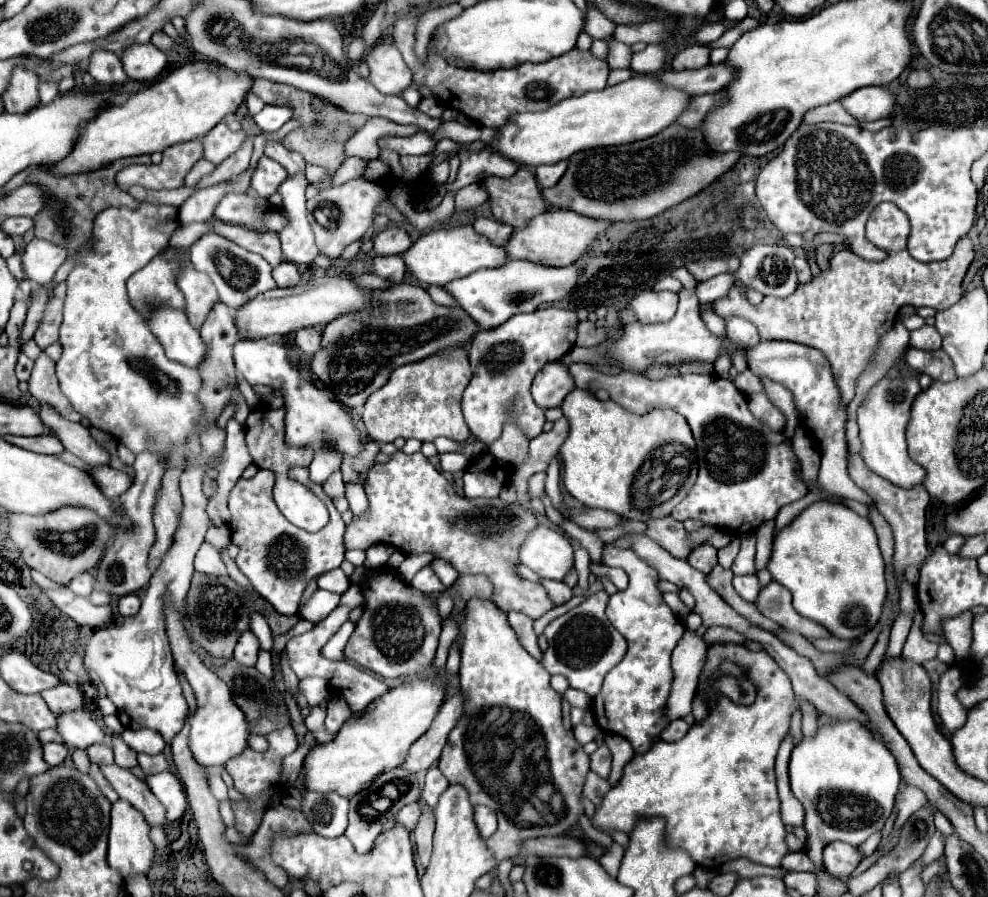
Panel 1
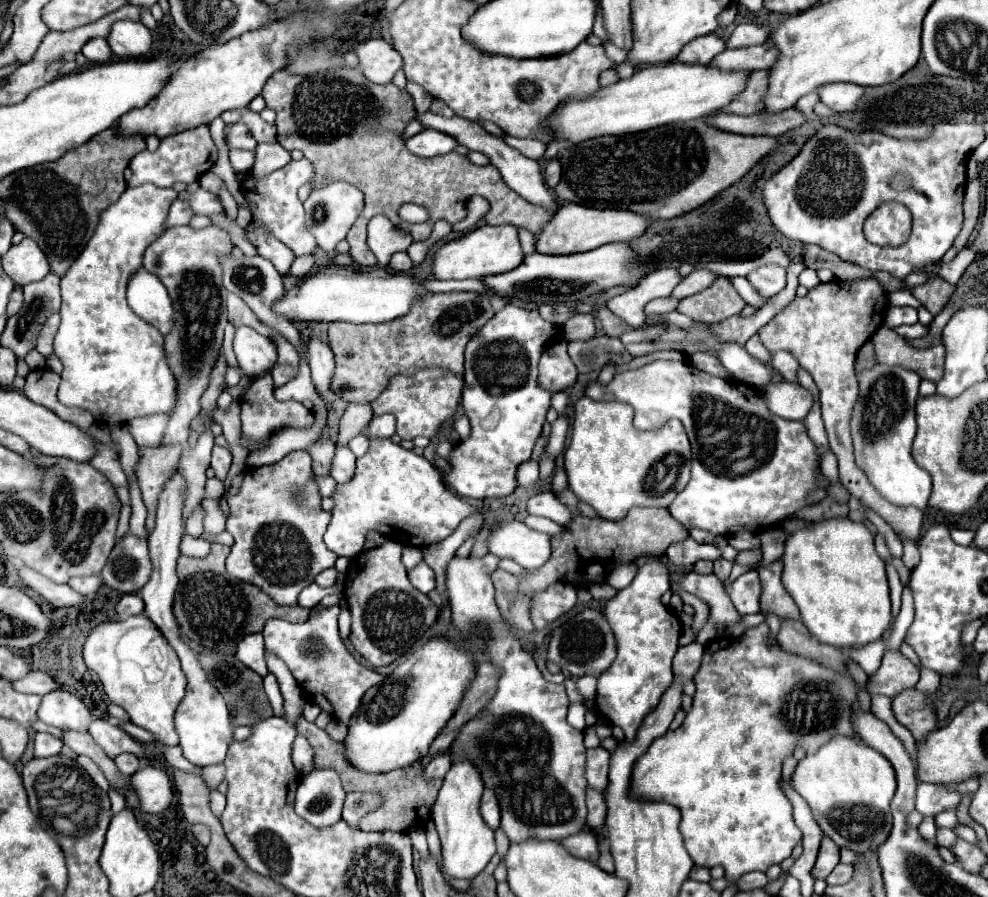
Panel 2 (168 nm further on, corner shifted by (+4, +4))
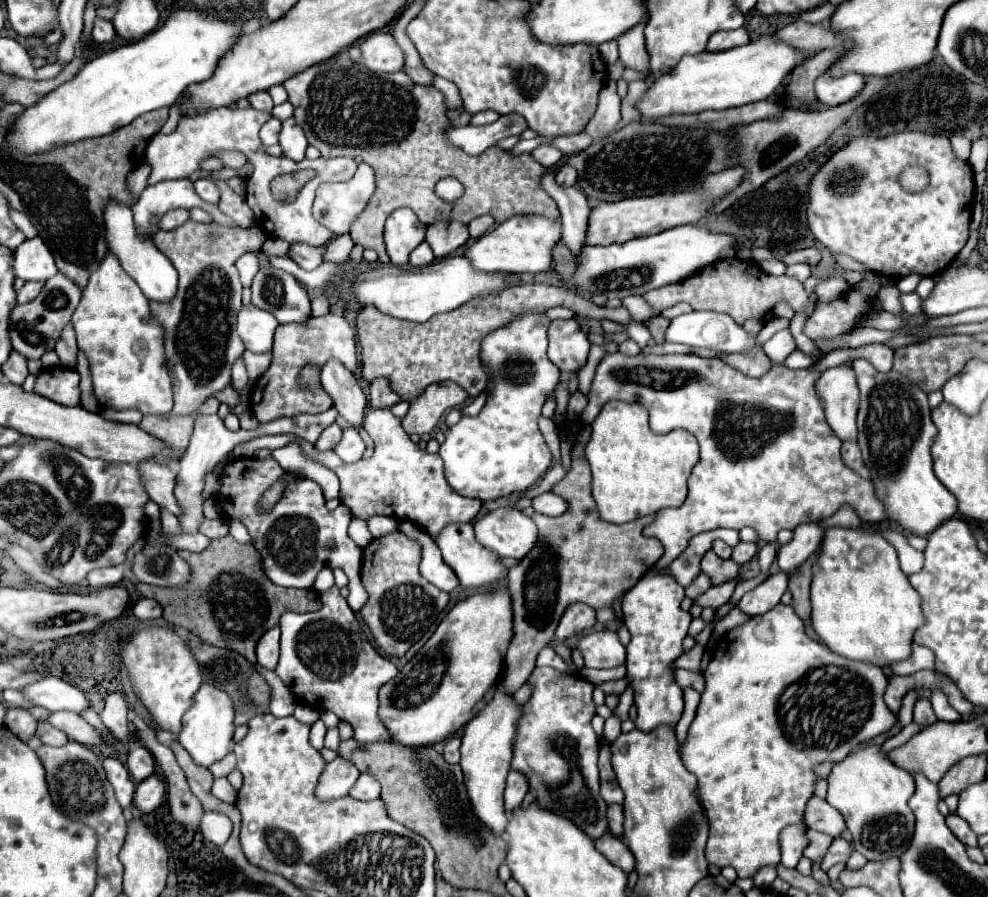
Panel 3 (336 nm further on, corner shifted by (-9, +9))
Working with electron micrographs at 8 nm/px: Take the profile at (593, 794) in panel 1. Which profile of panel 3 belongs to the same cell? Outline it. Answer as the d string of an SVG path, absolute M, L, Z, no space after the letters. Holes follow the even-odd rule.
M609 803L607 805L607 821L609 821L609 831L619 837L623 833L623 807L617 803Z

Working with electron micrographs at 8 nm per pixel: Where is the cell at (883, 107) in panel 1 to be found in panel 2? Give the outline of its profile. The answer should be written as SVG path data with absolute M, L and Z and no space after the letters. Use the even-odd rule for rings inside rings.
M832 82L822 84L816 92L820 96L820 102L824 102L834 112L850 112L852 108L856 108L856 100L860 100L864 88L848 82Z

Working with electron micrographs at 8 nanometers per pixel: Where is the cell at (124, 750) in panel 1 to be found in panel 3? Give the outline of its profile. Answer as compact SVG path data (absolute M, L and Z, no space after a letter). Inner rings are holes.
M135 745L129 749L127 769L129 769L131 777L139 783L155 773L155 759L143 745Z

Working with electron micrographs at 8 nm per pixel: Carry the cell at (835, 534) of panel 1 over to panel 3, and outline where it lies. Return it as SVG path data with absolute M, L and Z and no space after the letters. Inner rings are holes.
M829 527L823 533L819 545L819 555L813 561L813 581L811 581L811 605L813 605L813 629L821 641L847 659L873 663L877 667L889 667L889 663L907 659L911 653L911 641L915 629L923 623L921 599L913 591L907 575L899 567L897 551L889 541L877 533L863 527L843 529Z

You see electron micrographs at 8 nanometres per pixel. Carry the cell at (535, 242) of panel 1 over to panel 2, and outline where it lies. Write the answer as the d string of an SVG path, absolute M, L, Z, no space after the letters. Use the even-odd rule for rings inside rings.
M562 204L560 210L554 214L554 218L546 224L544 232L538 236L538 252L542 254L576 254L576 252L588 252L592 248L604 246L608 242L628 242L634 238L640 238L648 226L654 220L650 220L644 214L630 212L630 210L596 210L586 208L578 204Z

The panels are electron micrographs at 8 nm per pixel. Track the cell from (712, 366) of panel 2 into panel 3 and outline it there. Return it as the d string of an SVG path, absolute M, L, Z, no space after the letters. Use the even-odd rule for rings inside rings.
M753 349L747 355L741 353L733 353L733 355L717 355L717 359L721 359L723 363L727 363L729 367L741 371L743 375L751 375L751 377L761 377L771 369L771 361L769 357L761 351L761 349Z

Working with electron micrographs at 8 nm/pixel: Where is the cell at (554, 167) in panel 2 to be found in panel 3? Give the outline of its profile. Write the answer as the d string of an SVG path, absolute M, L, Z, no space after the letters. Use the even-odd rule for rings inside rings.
M563 165L557 171L557 183L561 185L575 185L575 179L577 179L577 171L571 165Z

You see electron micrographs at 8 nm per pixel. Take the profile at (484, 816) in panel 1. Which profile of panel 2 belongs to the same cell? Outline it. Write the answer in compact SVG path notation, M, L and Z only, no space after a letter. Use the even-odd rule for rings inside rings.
M484 790L480 810L482 810L484 822L486 822L492 830L496 830L498 824L500 824L500 806L498 806L498 800L496 800L494 790Z

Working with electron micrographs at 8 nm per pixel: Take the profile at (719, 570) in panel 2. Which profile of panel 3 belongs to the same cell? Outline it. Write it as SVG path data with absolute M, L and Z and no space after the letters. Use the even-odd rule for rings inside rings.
M741 541L741 543L733 549L731 559L733 559L735 563L743 565L745 561L751 561L751 559L755 557L755 553L757 553L757 543L743 543L743 541Z

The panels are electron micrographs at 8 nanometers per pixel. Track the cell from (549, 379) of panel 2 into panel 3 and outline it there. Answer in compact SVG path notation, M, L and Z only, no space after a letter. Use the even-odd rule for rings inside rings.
M573 319L553 321L549 329L549 359L561 371L577 373L589 355L589 339Z

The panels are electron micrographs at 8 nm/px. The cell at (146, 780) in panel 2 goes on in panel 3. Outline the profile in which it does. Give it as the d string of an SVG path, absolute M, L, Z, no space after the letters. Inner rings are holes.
M153 773L149 779L137 783L137 789L135 789L135 805L141 813L151 813L155 811L163 799L165 799L165 781Z

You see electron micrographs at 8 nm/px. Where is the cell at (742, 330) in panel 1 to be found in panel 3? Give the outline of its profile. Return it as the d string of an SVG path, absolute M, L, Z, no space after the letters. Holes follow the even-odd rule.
M783 329L783 331L775 333L775 335L763 345L765 355L769 355L769 359L771 359L773 363L783 363L783 361L789 357L789 353L793 353L795 349L797 349L797 347L795 347L795 341L793 341L789 329Z

